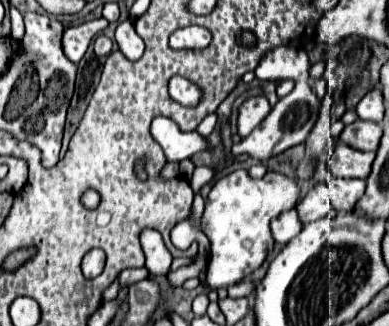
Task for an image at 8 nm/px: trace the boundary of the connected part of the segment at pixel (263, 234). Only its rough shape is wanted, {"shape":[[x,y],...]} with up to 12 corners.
{"shape":[[238,169],[202,217],[206,281],[228,289],[274,251],[270,223],[298,205],[300,181]]}

